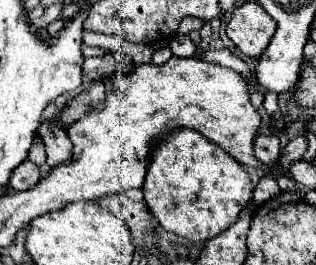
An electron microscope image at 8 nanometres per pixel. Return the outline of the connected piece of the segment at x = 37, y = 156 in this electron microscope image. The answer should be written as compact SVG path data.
M38 137L34 139L34 145L30 149L30 157L28 157L32 163L36 165L42 165L46 161L46 155L44 155L44 143L38 143Z

